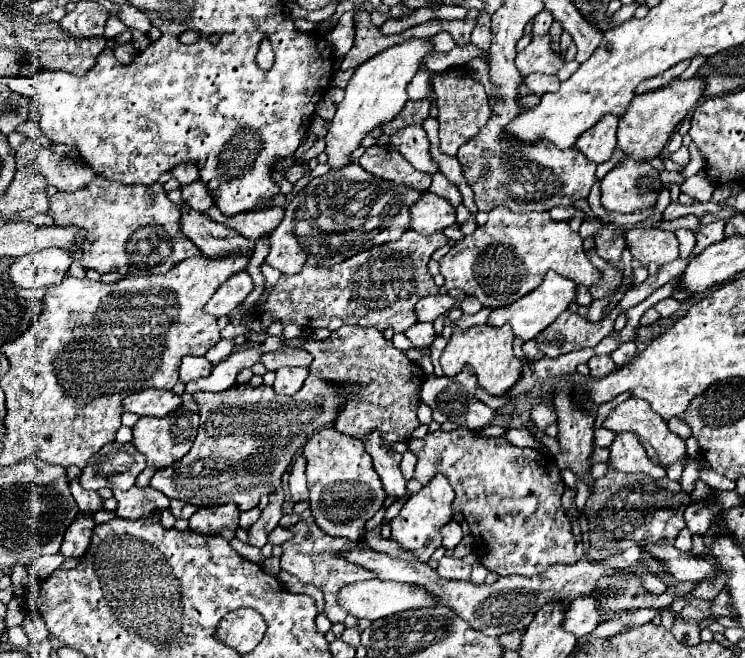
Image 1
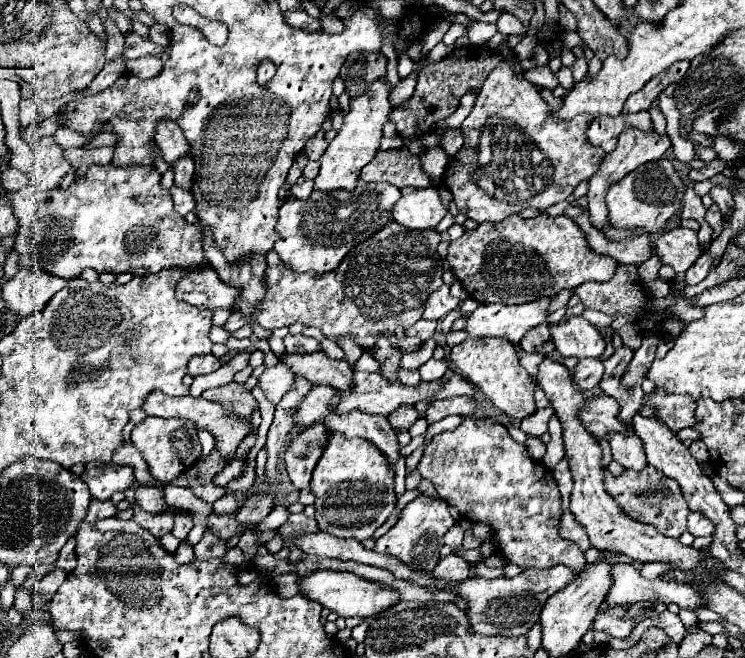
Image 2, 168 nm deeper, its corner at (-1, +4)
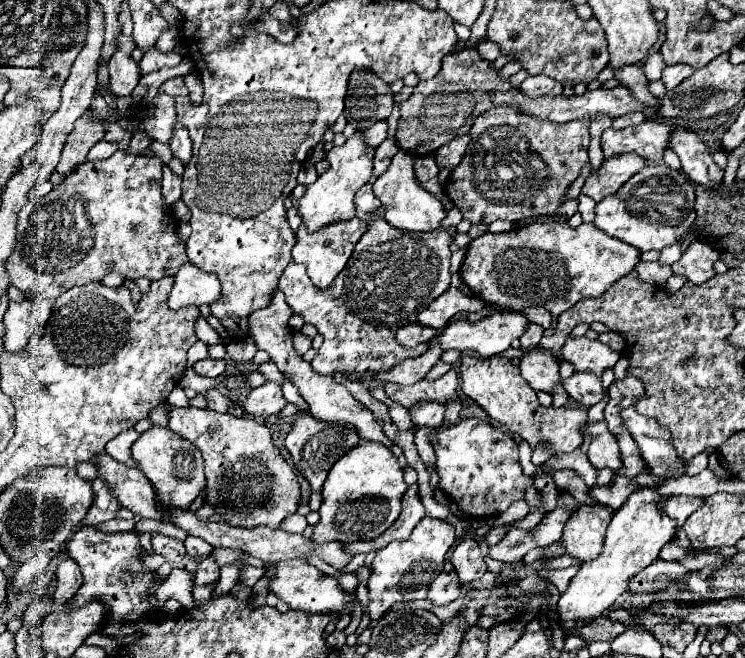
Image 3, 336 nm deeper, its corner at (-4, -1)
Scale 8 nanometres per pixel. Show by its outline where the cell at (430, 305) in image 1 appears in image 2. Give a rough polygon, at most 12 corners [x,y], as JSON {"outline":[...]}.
{"outline":[[449,286],[433,292],[423,318],[439,320],[459,306]]}

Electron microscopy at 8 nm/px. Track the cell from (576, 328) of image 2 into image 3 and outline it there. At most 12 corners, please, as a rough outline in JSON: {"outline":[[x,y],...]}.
{"outline":[[568,337],[562,359],[602,377],[622,353],[586,337]]}

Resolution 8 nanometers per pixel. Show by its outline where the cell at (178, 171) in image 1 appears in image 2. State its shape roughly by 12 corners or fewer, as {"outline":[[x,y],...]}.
{"outline":[[161,122],[155,142],[163,160],[175,166],[191,152],[177,124]]}

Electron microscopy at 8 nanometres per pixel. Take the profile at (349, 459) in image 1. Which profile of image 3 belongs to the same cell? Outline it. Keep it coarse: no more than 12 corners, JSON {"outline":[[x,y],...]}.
{"outline":[[362,441],[328,473],[314,543],[376,539],[408,485]]}

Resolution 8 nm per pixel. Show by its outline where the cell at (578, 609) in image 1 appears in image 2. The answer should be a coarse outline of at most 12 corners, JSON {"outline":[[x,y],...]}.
{"outline":[[599,610],[593,630],[615,638],[629,636],[631,620],[611,616]]}

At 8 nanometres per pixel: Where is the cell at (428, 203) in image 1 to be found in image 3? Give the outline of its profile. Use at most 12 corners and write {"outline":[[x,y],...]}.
{"outline":[[398,151],[374,181],[384,219],[404,231],[434,231],[442,203]]}

